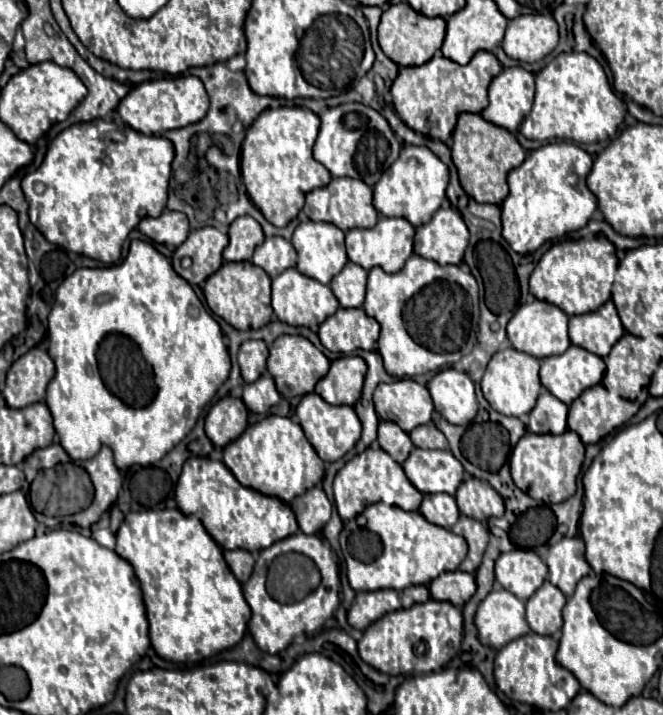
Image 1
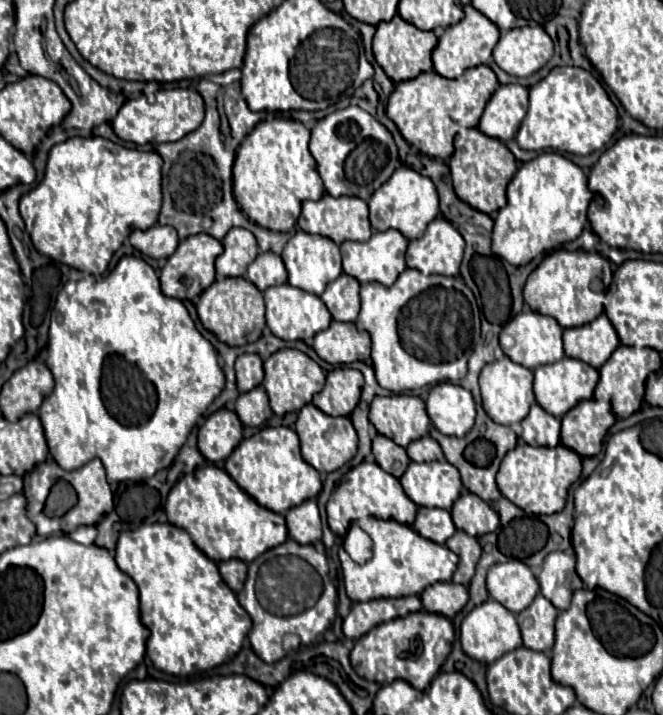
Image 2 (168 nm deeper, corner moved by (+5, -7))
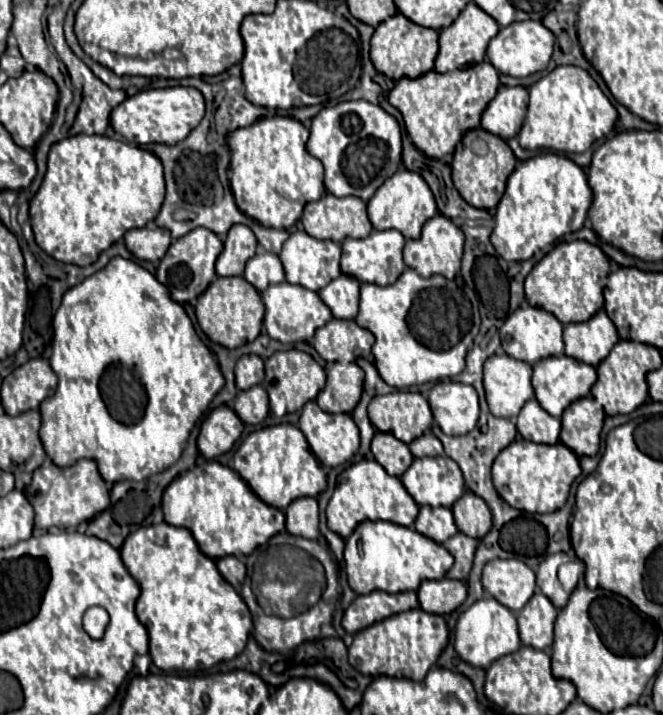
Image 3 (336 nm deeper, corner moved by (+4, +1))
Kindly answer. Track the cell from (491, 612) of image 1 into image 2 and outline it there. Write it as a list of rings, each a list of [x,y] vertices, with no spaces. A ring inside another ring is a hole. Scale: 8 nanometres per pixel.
[[[486,600],[484,604],[476,606],[462,622],[460,626],[460,644],[462,650],[484,664],[492,664],[498,656],[502,656],[502,652],[510,652],[514,648],[522,646],[522,634],[518,628],[518,620],[516,614],[512,614],[508,608],[504,608],[500,602],[496,600]]]

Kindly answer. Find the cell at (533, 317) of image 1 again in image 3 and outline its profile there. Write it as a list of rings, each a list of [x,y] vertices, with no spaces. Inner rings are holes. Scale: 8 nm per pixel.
[[[521,306],[501,326],[501,344],[503,344],[503,350],[511,358],[523,360],[527,364],[535,364],[535,362],[539,362],[543,358],[561,356],[563,354],[561,332],[563,332],[563,326],[553,314],[549,314],[549,312],[541,310],[541,308]]]

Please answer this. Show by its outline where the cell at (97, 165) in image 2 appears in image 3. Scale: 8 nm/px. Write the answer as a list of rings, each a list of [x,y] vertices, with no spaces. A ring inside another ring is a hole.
[[[79,134],[51,146],[47,174],[31,200],[31,226],[41,250],[59,262],[89,266],[129,228],[151,222],[165,198],[159,158],[139,146],[107,136]]]

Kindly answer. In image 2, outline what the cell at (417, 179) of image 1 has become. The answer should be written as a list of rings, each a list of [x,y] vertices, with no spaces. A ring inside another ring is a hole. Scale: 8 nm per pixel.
[[[400,166],[394,174],[370,196],[370,224],[374,230],[400,230],[408,240],[414,240],[424,234],[430,220],[438,216],[438,192],[434,182],[428,176],[422,176],[410,166]]]

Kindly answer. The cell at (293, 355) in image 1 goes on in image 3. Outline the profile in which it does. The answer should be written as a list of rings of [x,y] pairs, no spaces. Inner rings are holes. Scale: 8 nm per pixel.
[[[285,350],[275,352],[265,360],[265,380],[263,388],[269,394],[269,408],[275,416],[283,416],[287,412],[299,412],[305,402],[315,400],[315,396],[325,386],[325,370],[305,352]]]

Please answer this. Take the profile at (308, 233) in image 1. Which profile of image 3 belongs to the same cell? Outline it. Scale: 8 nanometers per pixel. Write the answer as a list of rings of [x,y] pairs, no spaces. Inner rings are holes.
[[[297,230],[287,238],[287,244],[283,244],[283,250],[279,254],[283,268],[285,268],[285,280],[289,284],[299,284],[307,290],[321,290],[325,288],[331,280],[341,276],[339,270],[339,260],[341,260],[341,246],[331,242],[331,240],[317,240],[311,238],[307,232]]]

